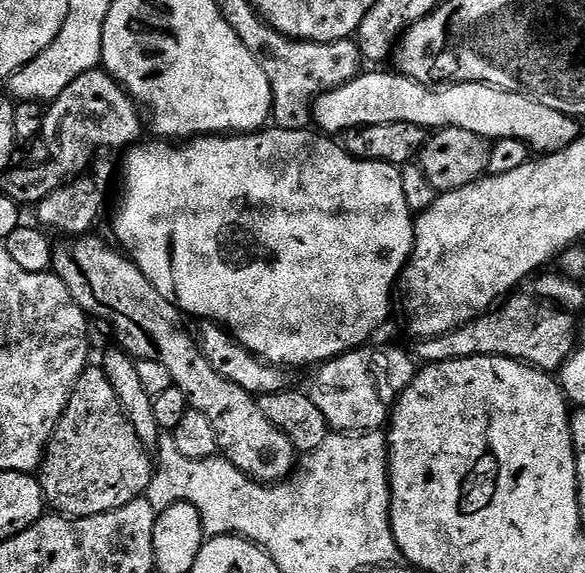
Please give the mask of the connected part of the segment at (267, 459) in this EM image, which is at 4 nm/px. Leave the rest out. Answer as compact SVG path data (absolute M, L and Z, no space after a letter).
M83 235L73 239L62 239L59 240L62 242L54 245L52 271L61 279L64 287L68 287L74 302L91 318L99 317L100 320L107 321L118 332L117 344L131 357L164 363L164 367L172 371L172 379L176 388L184 391L187 406L212 419L221 456L248 474L253 481L260 481L264 485L285 481L296 468L296 450L288 435L284 435L279 429L272 427L268 419L264 419L264 411L260 411L255 394L244 391L244 387L236 387L236 383L228 383L228 379L216 375L215 369L202 354L201 344L196 340L195 334L191 330L191 334L186 330L186 325L182 322L182 310L169 297L160 295L160 291L156 291L154 284L141 273L129 257L119 252L113 244L105 245L100 238L94 236Z

